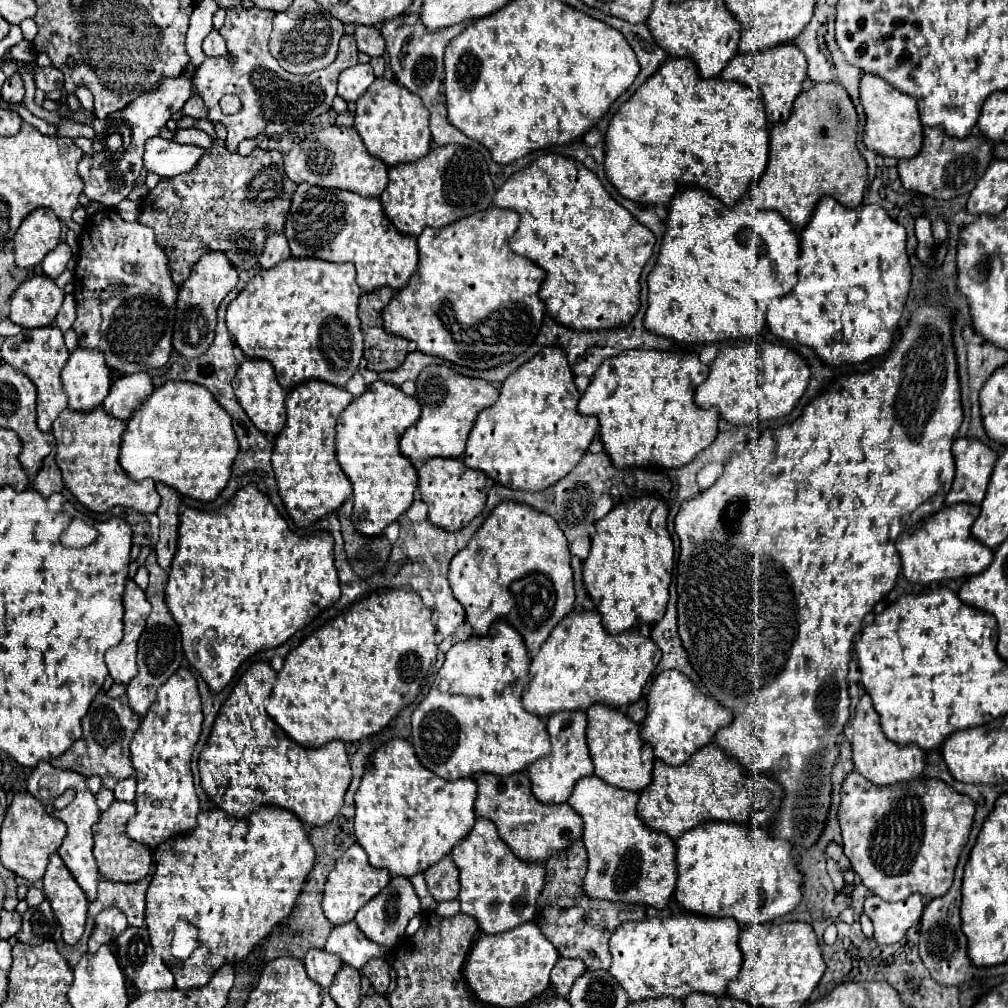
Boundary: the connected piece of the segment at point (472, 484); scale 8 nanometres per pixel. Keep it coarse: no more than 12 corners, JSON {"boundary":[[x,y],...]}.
{"boundary":[[462,457],[418,469],[428,519],[448,531],[486,505],[486,475]]}

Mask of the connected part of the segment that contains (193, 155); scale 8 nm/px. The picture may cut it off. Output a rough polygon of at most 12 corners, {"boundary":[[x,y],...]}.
{"boundary":[[162,137],[146,143],[144,167],[160,177],[192,169],[198,145]]}

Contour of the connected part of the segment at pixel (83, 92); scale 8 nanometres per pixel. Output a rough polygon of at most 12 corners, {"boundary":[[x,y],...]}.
{"boundary":[[86,87],[75,95],[84,109],[93,112],[93,95]]}

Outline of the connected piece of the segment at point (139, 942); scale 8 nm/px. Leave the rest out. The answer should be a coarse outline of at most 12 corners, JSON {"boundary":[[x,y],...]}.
{"boundary":[[146,927],[116,939],[118,963],[140,991],[172,989]]}

